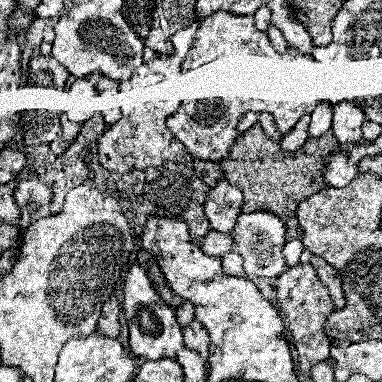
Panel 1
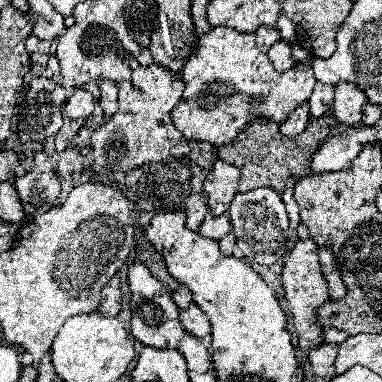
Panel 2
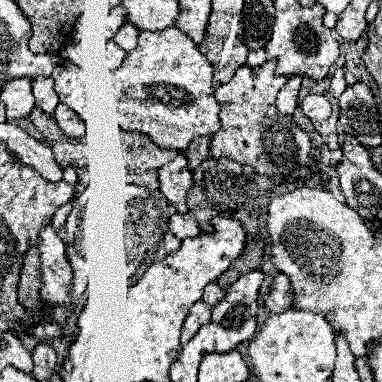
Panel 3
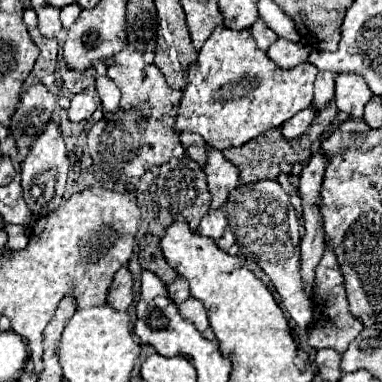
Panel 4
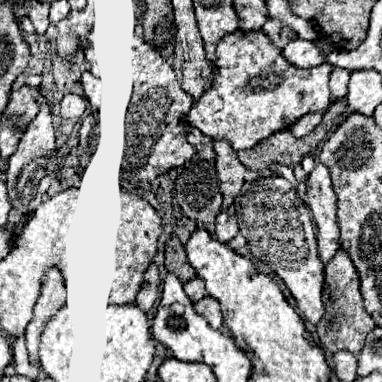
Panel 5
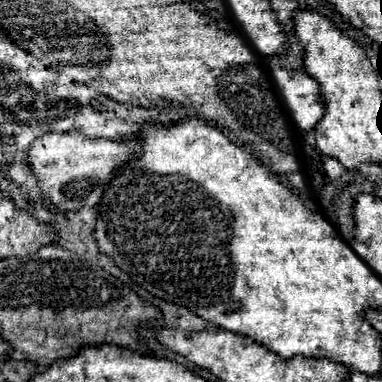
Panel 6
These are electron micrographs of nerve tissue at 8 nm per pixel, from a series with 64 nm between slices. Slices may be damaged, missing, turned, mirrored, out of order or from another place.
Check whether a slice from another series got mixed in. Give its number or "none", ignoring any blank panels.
6

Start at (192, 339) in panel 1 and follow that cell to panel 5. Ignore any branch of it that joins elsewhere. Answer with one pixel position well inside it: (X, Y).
(209, 307)

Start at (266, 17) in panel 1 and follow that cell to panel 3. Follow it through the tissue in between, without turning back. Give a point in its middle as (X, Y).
(126, 38)

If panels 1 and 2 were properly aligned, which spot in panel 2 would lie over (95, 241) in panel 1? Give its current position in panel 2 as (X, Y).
(94, 232)

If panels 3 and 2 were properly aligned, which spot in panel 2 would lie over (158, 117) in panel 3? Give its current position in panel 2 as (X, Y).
(236, 116)

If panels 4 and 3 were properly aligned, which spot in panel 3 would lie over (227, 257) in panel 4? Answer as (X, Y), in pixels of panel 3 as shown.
(169, 258)

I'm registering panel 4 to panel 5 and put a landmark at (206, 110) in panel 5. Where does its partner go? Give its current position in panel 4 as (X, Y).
(196, 109)

